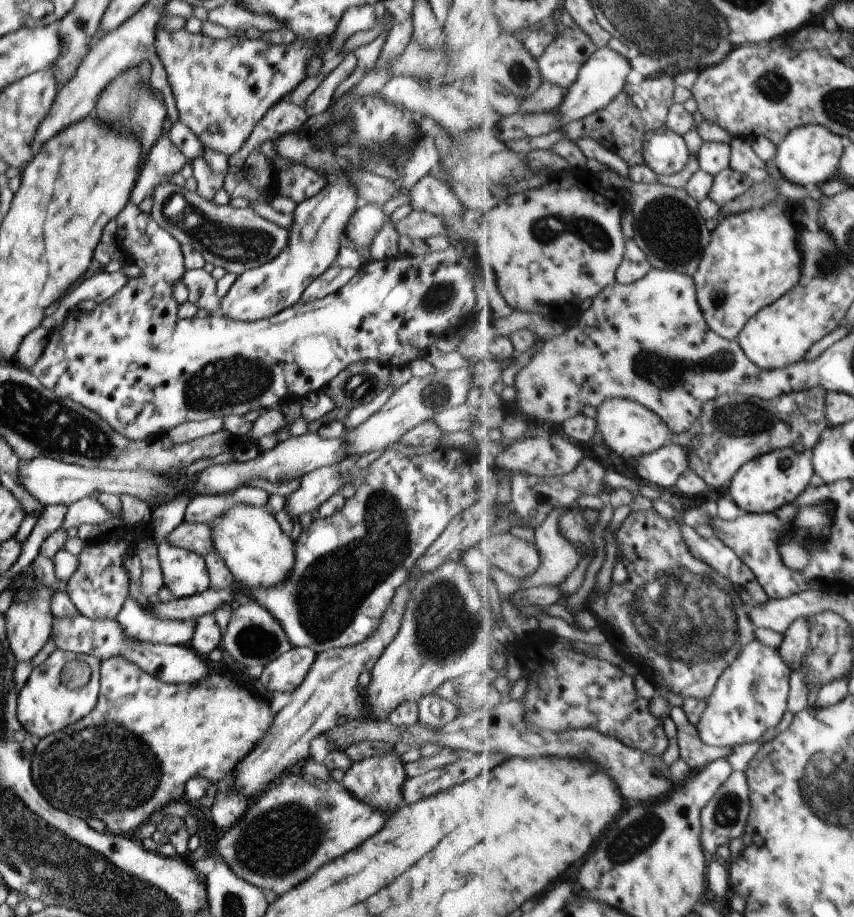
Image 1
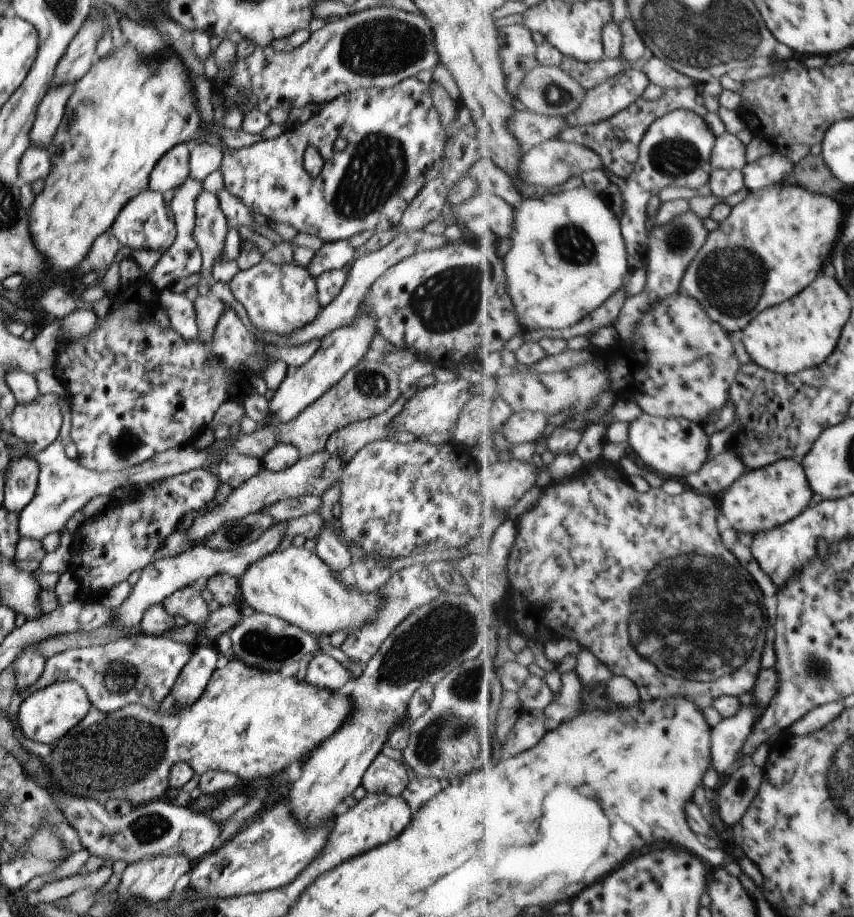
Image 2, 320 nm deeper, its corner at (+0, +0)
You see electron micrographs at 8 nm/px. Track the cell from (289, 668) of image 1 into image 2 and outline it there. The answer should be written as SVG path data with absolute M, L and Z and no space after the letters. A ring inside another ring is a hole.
M319 654L309 660L304 681L315 688L332 691L341 688L349 678L352 678L351 672L343 664L331 656Z

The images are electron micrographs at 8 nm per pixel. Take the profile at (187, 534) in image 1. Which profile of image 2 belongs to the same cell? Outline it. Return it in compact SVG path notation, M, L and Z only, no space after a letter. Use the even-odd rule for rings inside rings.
M261 511L248 513L239 519L225 520L215 532L207 534L203 544L217 551L231 551L246 547L258 540L273 522L273 518L265 516Z

